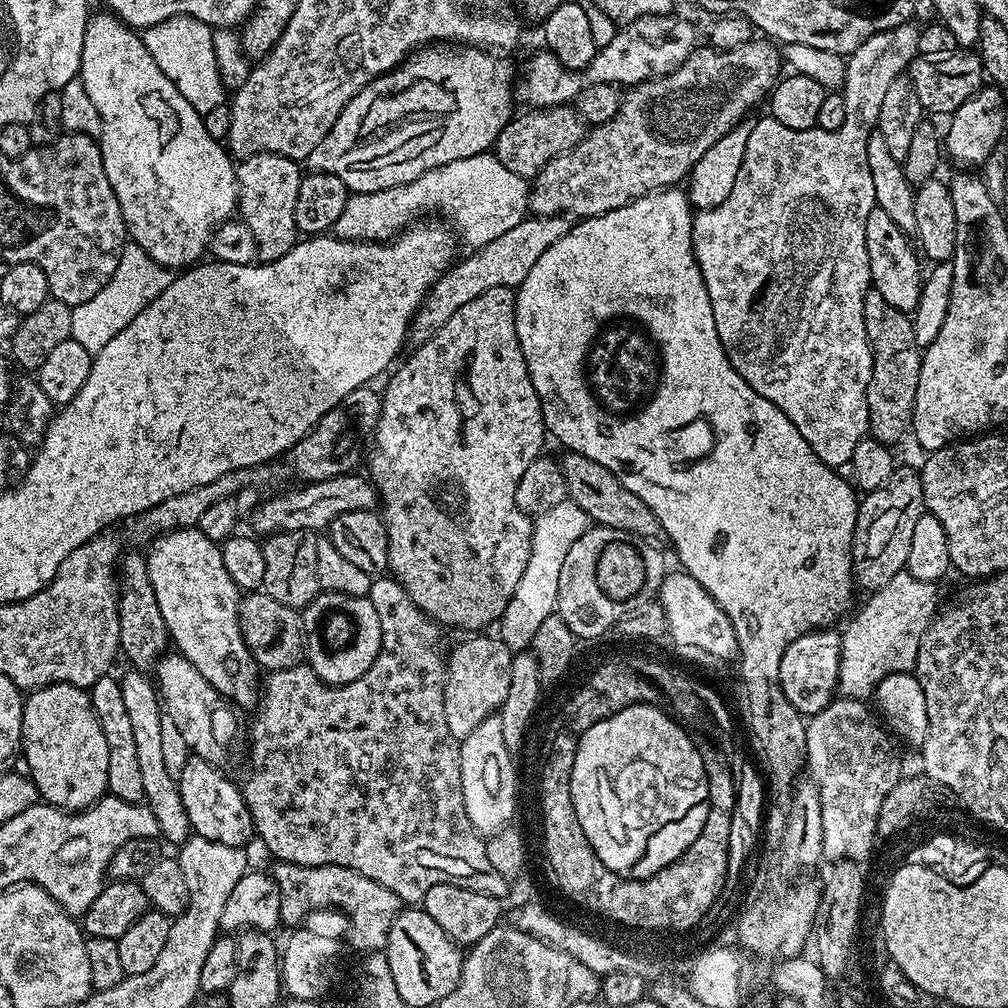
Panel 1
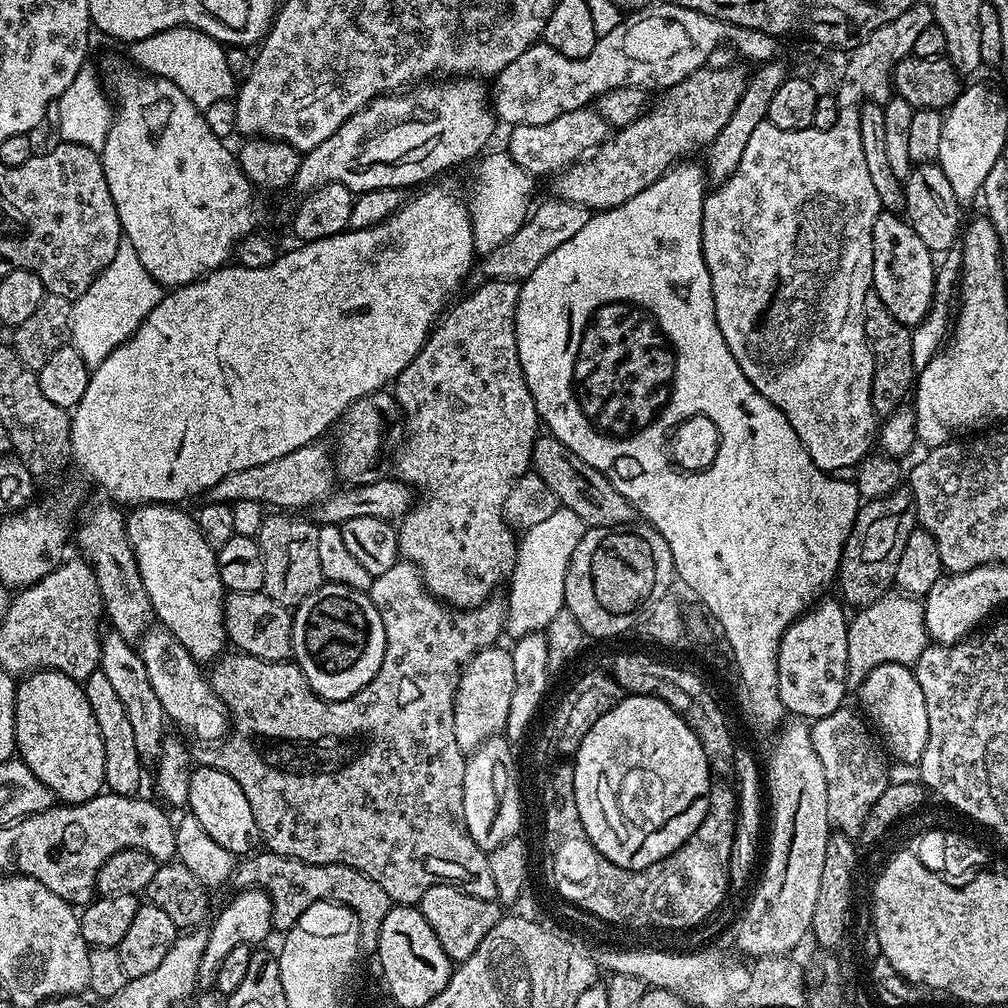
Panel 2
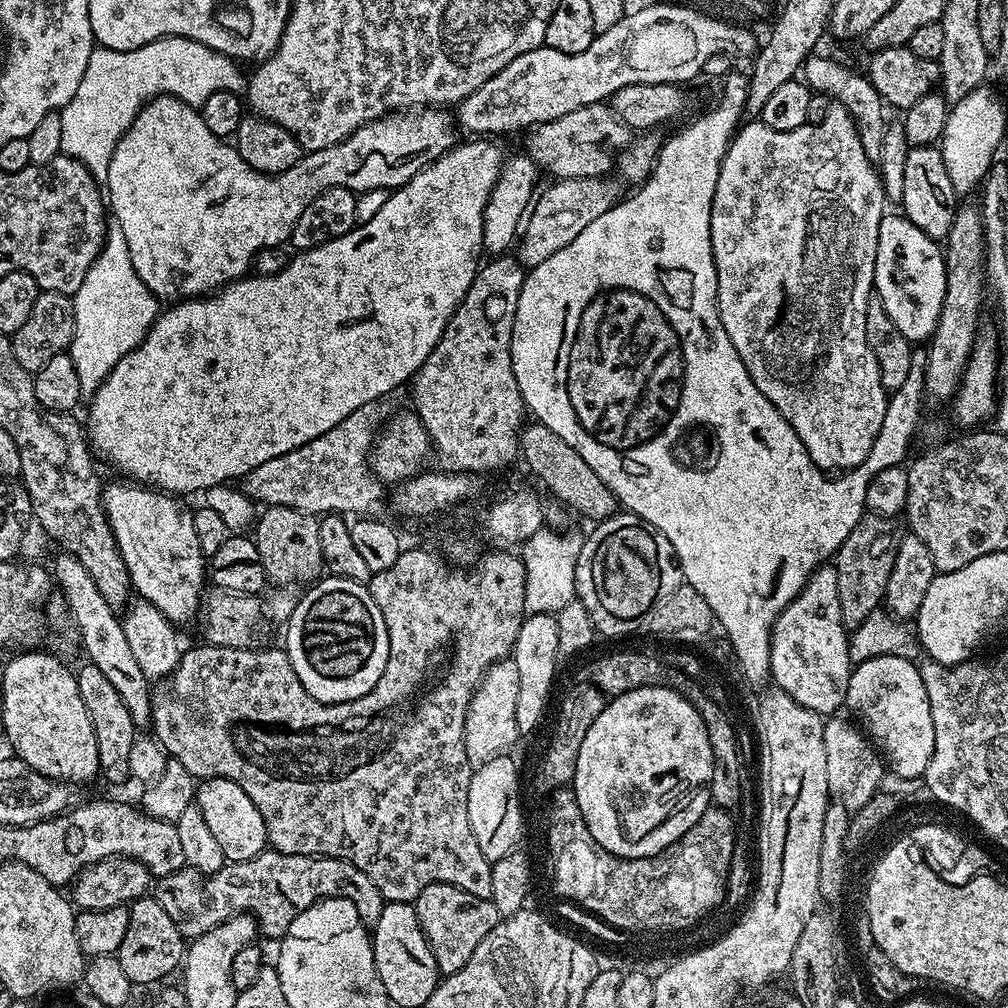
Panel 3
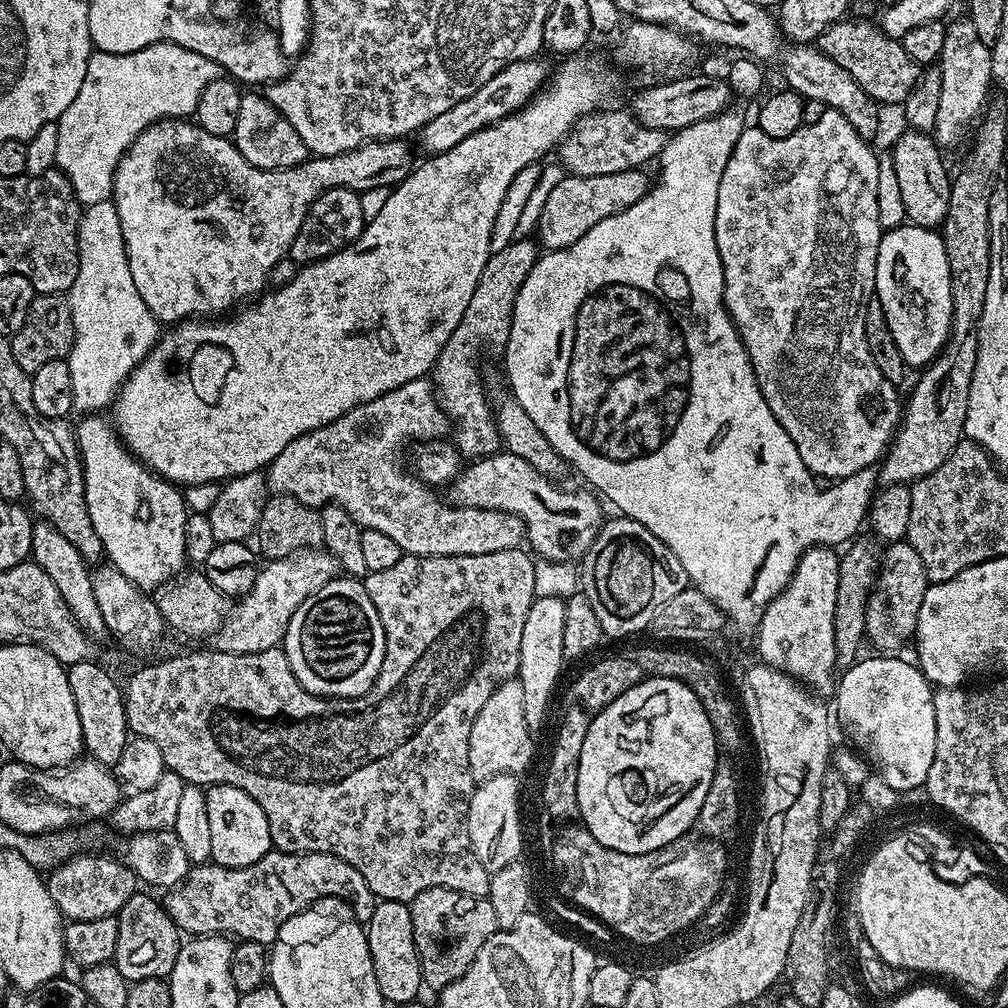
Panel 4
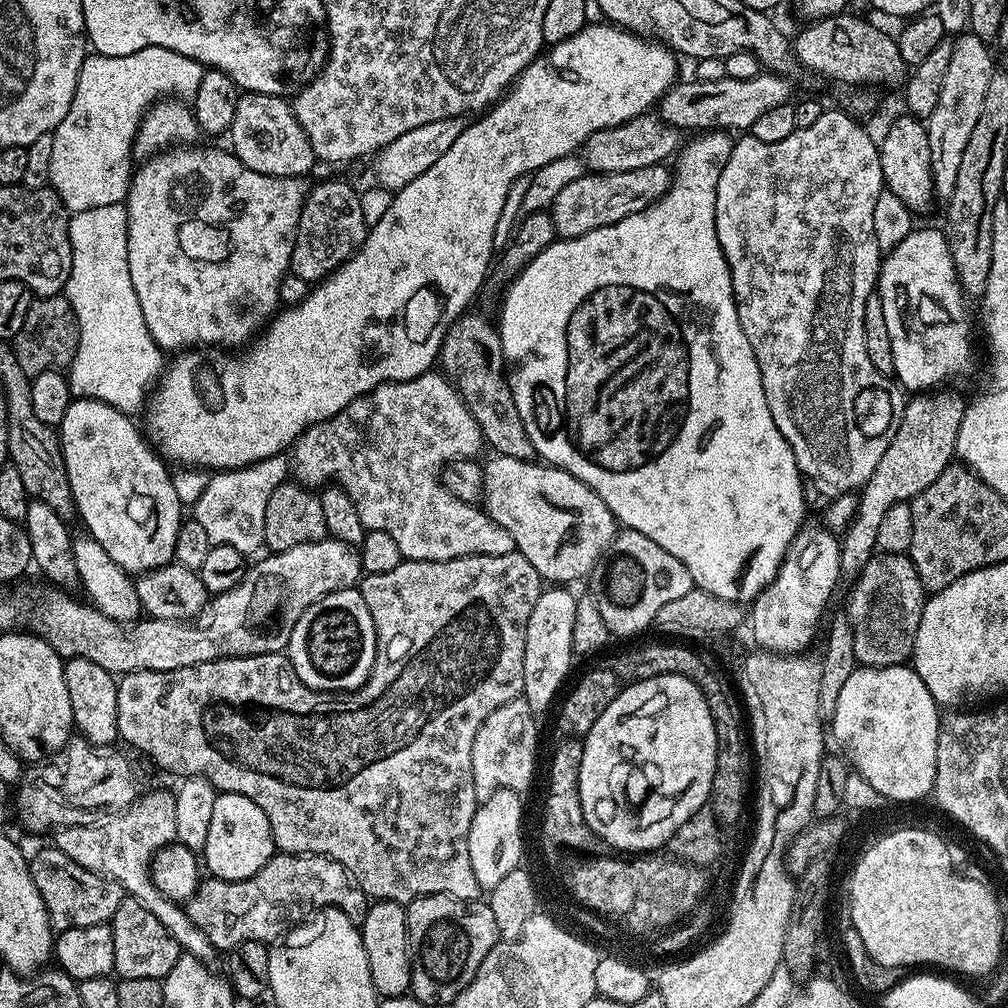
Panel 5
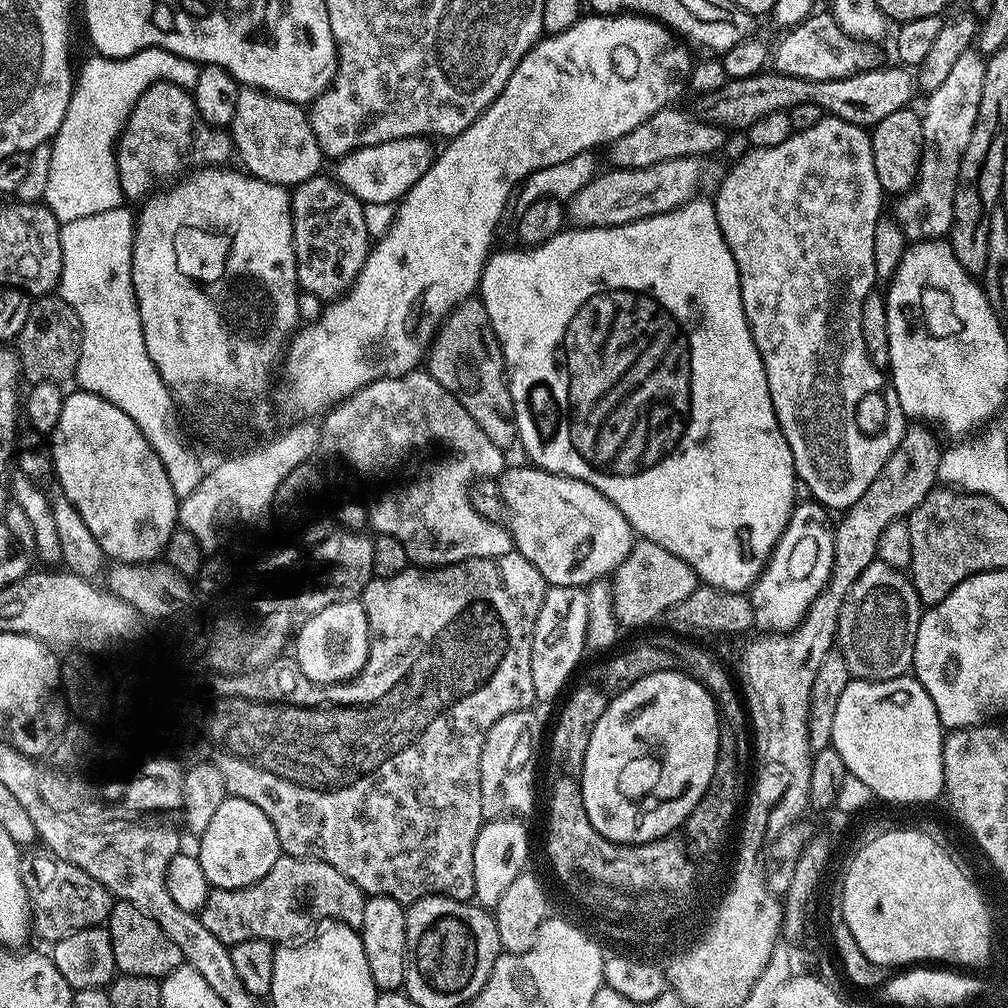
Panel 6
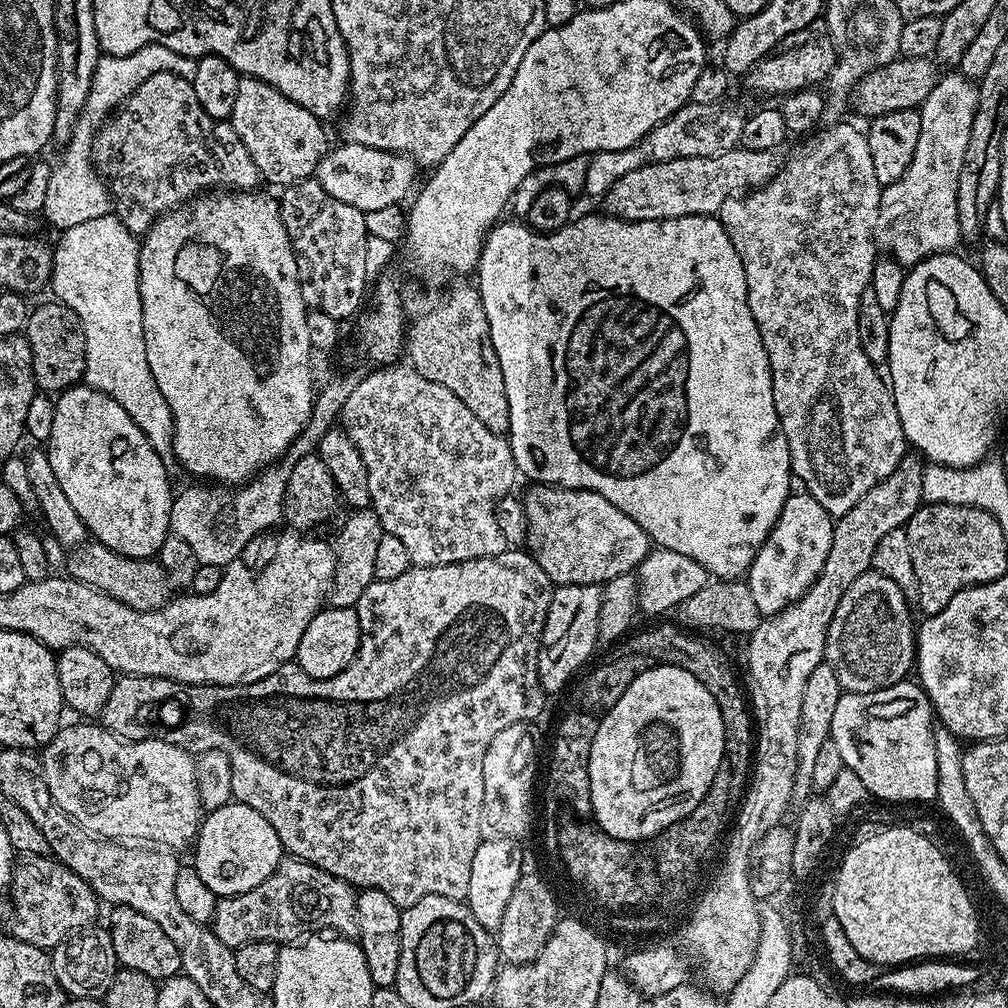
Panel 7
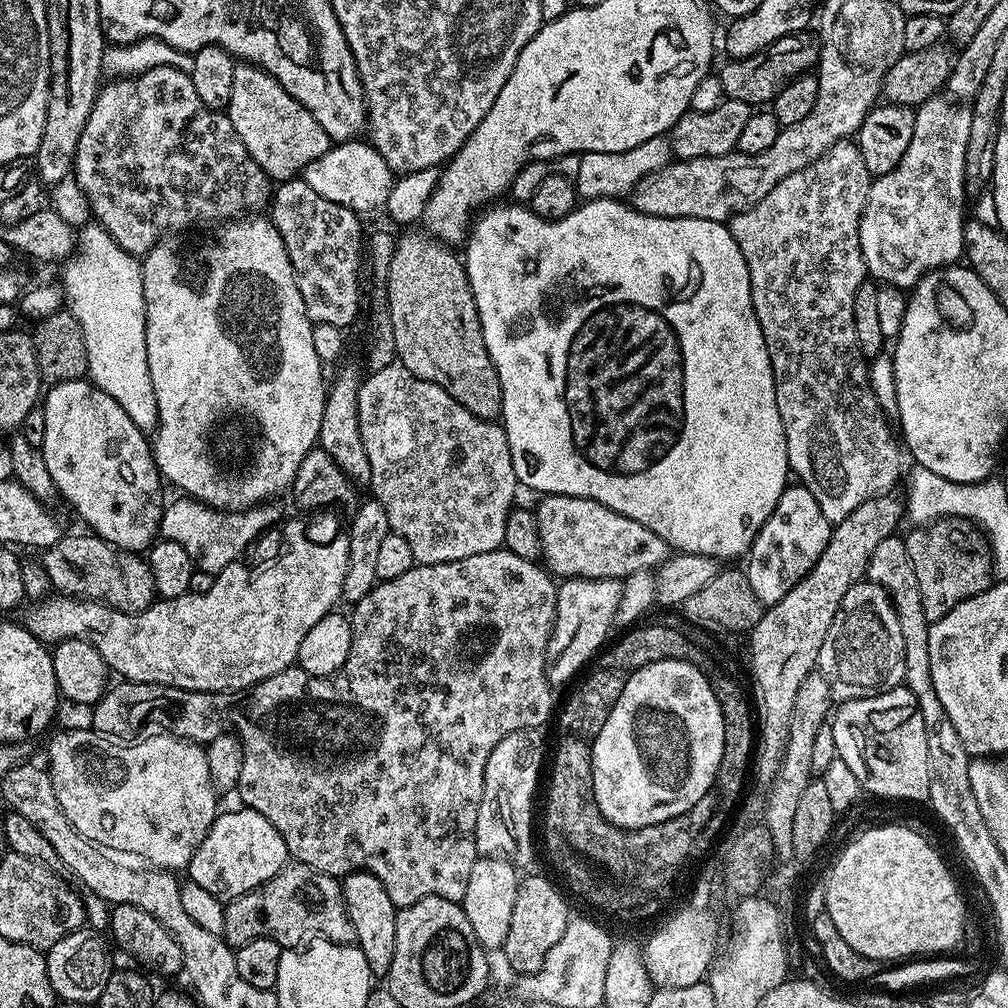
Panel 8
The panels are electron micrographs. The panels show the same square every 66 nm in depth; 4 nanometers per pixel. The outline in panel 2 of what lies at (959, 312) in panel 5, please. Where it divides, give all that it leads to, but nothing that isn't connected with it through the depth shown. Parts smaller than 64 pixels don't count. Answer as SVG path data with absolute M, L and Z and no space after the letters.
M882 210L878 218L874 218L872 288L897 322L905 326L915 326L922 322L931 306L937 265L934 263L934 253L925 246L922 238L918 238L918 234L914 234L907 219L895 215L895 211Z

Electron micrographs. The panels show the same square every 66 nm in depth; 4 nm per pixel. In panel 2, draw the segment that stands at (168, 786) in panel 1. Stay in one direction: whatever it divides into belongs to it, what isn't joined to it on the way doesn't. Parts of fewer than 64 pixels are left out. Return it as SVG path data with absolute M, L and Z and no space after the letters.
M107 631L101 637L99 671L106 674L106 678L118 694L118 699L122 701L122 706L126 706L126 719L130 722L141 761L155 761L160 755L160 744L166 735L166 717L162 710L162 702L158 702L158 694L154 694L139 651L116 631Z

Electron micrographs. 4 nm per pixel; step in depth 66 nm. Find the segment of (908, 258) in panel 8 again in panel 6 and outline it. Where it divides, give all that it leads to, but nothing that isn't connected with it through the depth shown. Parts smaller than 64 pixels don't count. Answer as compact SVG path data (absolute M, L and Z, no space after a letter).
M979 51L964 52L950 69L942 86L927 93L928 105L922 108L924 145L920 155L920 172L915 184L897 199L900 201L894 213L896 223L909 241L938 240L951 233L958 170L962 166L962 154L966 154L966 146L970 143L970 133L974 131L974 118L978 118L985 63L985 57Z

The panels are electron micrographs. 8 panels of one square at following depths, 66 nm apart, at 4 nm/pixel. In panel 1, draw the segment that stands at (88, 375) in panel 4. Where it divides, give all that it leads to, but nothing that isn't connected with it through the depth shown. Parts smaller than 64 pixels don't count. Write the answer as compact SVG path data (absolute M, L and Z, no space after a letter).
M125 243L118 270L114 270L110 282L106 282L106 286L102 286L102 290L98 290L90 302L73 307L71 339L82 342L88 352L100 352L102 346L106 346L114 334L126 330L126 326L130 326L130 322L134 322L134 318L138 318L138 314L142 314L142 310L146 310L146 306L150 306L150 302L154 302L154 298L158 298L158 294L162 294L173 279L173 273L155 264L140 246Z

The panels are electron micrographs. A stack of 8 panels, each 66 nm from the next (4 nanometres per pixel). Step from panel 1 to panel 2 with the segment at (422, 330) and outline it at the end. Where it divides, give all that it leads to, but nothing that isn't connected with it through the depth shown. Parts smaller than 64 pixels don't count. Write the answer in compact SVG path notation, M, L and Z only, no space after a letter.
M551 199L545 204L538 205L539 203L537 203L529 211L527 220L517 233L479 261L478 272L480 268L481 277L484 280L524 281L527 276L534 274L534 270L538 270L538 266L542 266L542 261L548 255L554 254L554 250L558 250L558 246L562 246L562 242L574 238L574 234L578 234L578 230L582 230L582 226L586 226L590 215L589 209L569 200Z

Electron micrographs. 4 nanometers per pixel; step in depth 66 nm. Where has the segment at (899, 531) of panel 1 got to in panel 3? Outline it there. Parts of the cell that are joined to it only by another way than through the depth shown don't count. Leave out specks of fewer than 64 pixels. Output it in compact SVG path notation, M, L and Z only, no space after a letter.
M866 514L850 532L834 557L833 568L837 575L838 602L846 629L853 630L883 603L890 570L894 566L898 535L887 517Z

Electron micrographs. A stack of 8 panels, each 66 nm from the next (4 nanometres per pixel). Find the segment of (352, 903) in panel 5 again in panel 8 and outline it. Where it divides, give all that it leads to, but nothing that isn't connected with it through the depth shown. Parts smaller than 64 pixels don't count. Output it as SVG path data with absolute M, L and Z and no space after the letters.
M289 862L262 886L224 904L223 937L233 949L263 936L281 942L323 937L335 944L355 944L354 926L346 914L341 881L305 864Z

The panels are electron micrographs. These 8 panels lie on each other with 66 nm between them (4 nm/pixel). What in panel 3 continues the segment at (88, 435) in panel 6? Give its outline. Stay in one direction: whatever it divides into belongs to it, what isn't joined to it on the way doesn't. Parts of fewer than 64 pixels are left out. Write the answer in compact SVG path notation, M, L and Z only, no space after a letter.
M120 482L124 484L112 484L103 489L102 499L104 501L104 515L108 517L108 525L112 527L112 533L114 538L118 542L118 550L122 554L122 558L126 562L126 568L132 579L132 586L135 595L139 599L146 600L157 607L162 614L176 626L181 626L187 622L187 620L192 620L196 616L196 611L198 613L202 608L202 590L200 592L200 587L203 586L204 580L206 584L206 557L202 554L202 550L198 546L198 538L194 535L194 518L192 517L192 512L189 509L184 509L182 505L179 504L177 497L175 495L159 491L151 486L141 486L135 482Z

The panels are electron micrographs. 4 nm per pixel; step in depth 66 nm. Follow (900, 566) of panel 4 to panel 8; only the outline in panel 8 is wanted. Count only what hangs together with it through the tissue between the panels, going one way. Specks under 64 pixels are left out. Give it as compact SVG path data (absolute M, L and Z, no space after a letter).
M863 580L846 592L822 642L817 671L826 678L837 703L877 696L904 684L904 643L896 607L884 588Z

